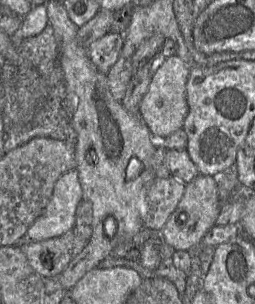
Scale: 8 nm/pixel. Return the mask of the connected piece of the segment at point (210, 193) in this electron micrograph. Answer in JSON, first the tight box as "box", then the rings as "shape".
{"box":[162,174,220,251],"shape":[[[199,174],[185,184],[185,190],[177,208],[162,229],[167,244],[176,251],[190,251],[198,248],[204,235],[215,225],[220,210],[220,199],[213,176]]]}

